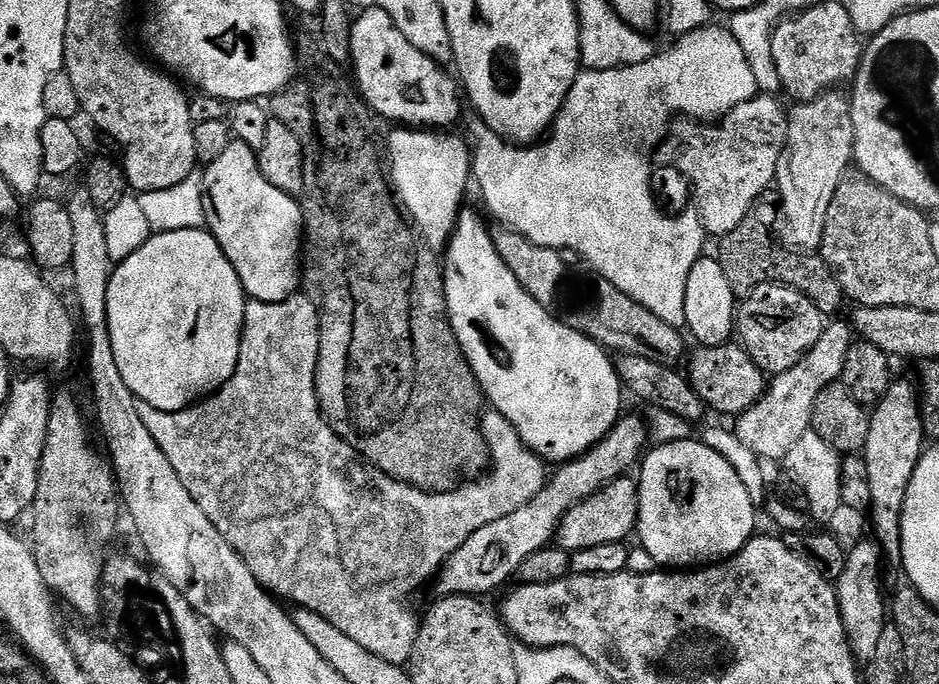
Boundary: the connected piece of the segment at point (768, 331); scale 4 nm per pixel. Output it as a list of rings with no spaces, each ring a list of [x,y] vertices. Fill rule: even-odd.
[[[781,286],[765,287],[739,305],[735,335],[750,358],[765,374],[790,370],[822,338],[826,320],[815,308],[805,303],[805,297],[794,290]]]

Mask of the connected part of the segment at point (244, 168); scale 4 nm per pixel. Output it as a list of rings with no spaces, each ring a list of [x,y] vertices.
[[[234,142],[230,146],[226,146],[225,153],[222,158],[214,158],[212,164],[207,165],[202,172],[202,183],[204,186],[204,222],[207,231],[212,233],[212,237],[218,242],[218,246],[222,246],[222,250],[226,254],[226,258],[230,258],[230,262],[234,266],[234,270],[238,274],[238,278],[242,282],[245,293],[253,301],[261,304],[281,304],[283,300],[288,300],[297,291],[298,285],[302,280],[302,241],[304,238],[304,212],[300,208],[300,201],[295,196],[287,196],[282,190],[278,190],[274,186],[270,186],[270,182],[266,182],[266,178],[260,170],[260,162],[257,153],[250,146]]]

